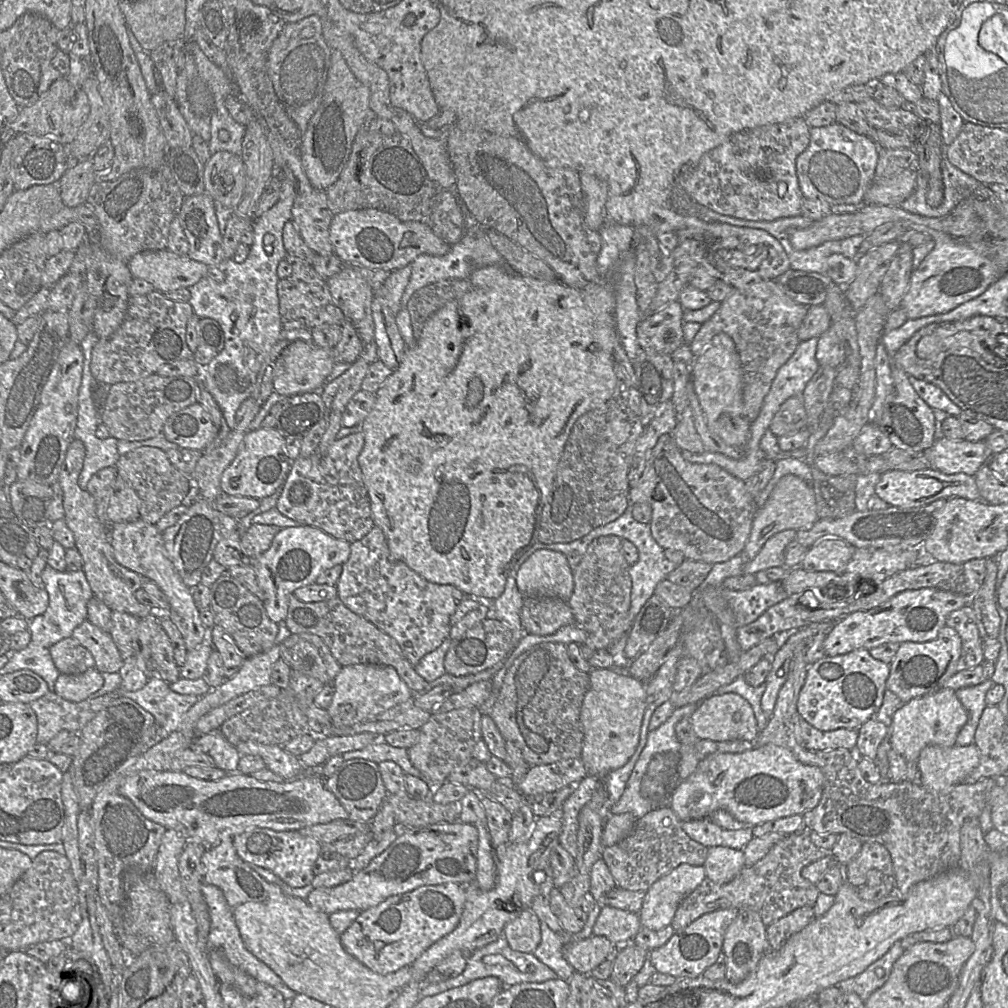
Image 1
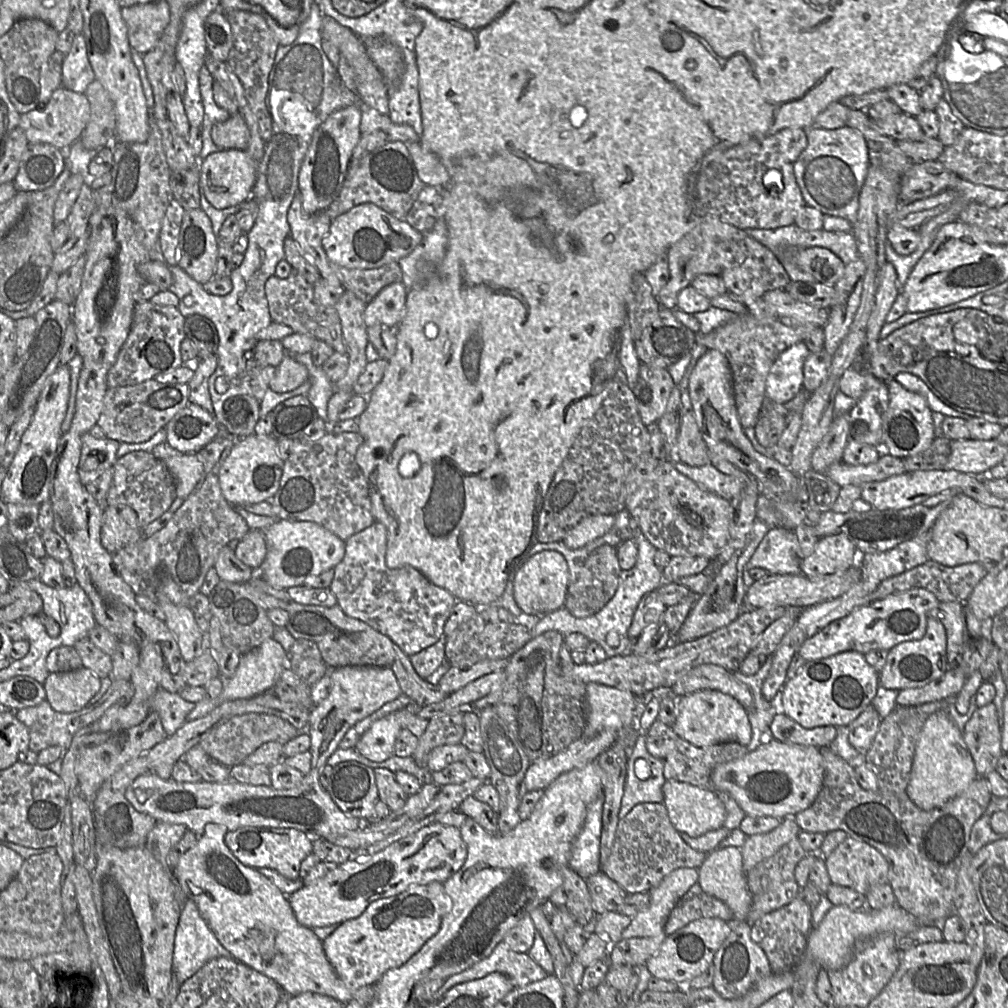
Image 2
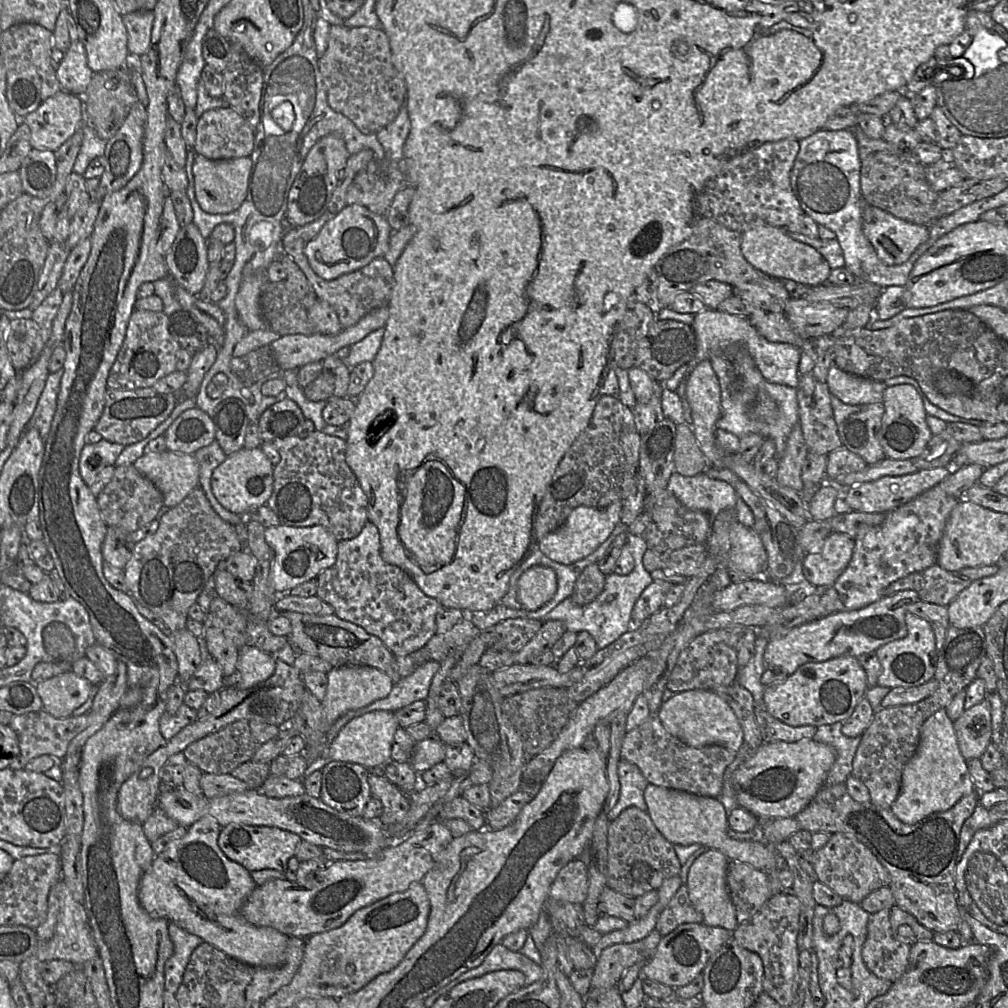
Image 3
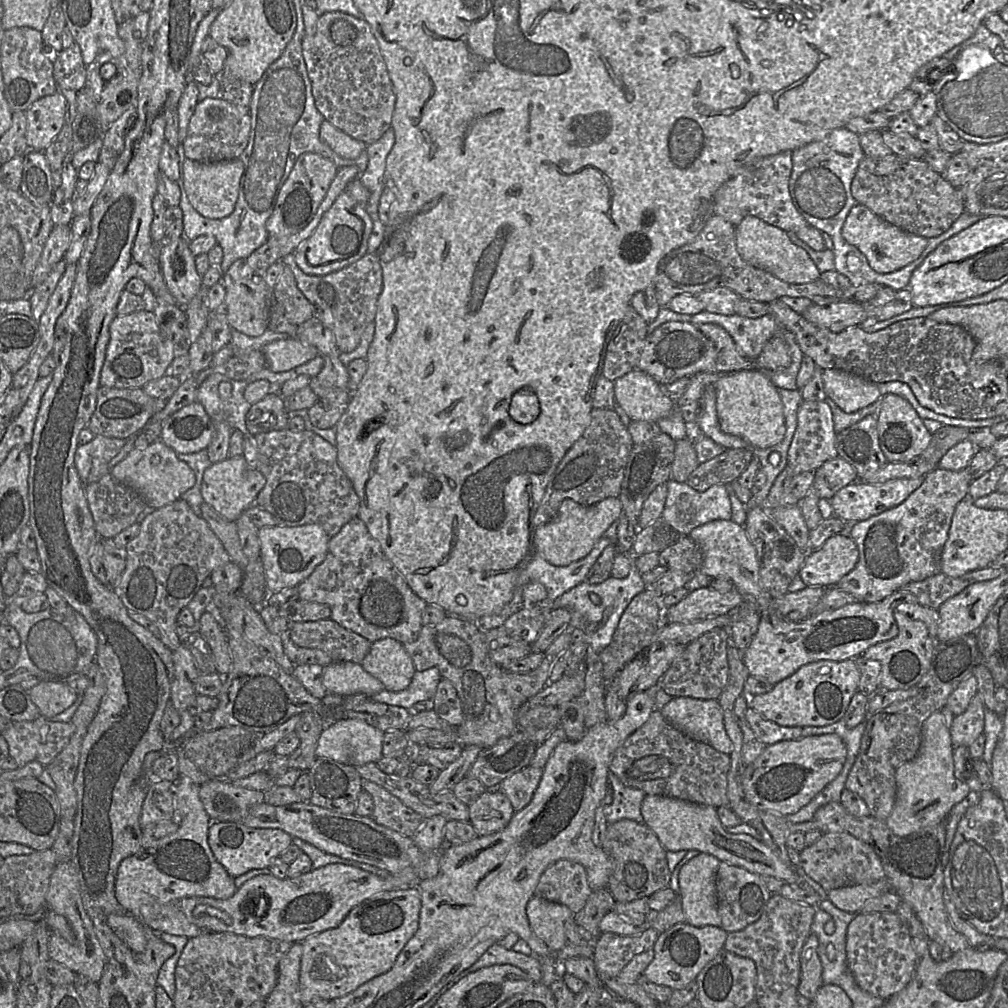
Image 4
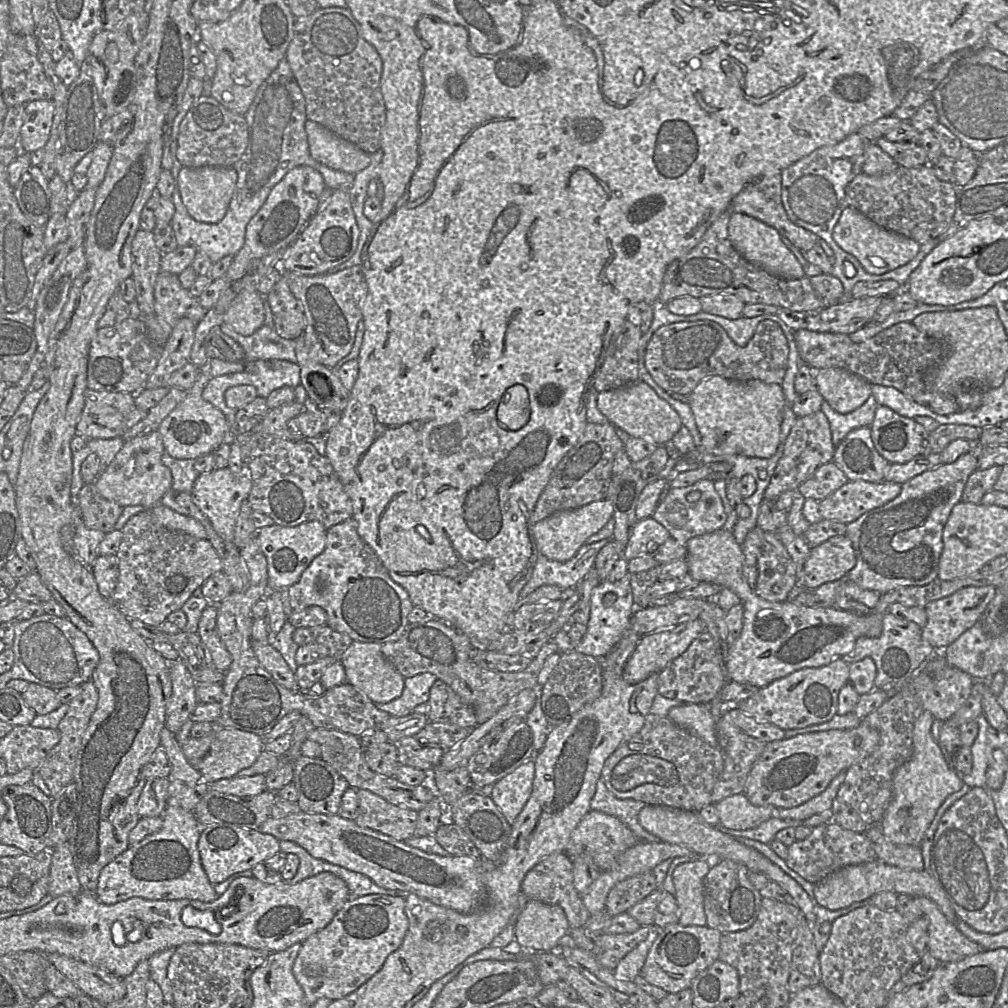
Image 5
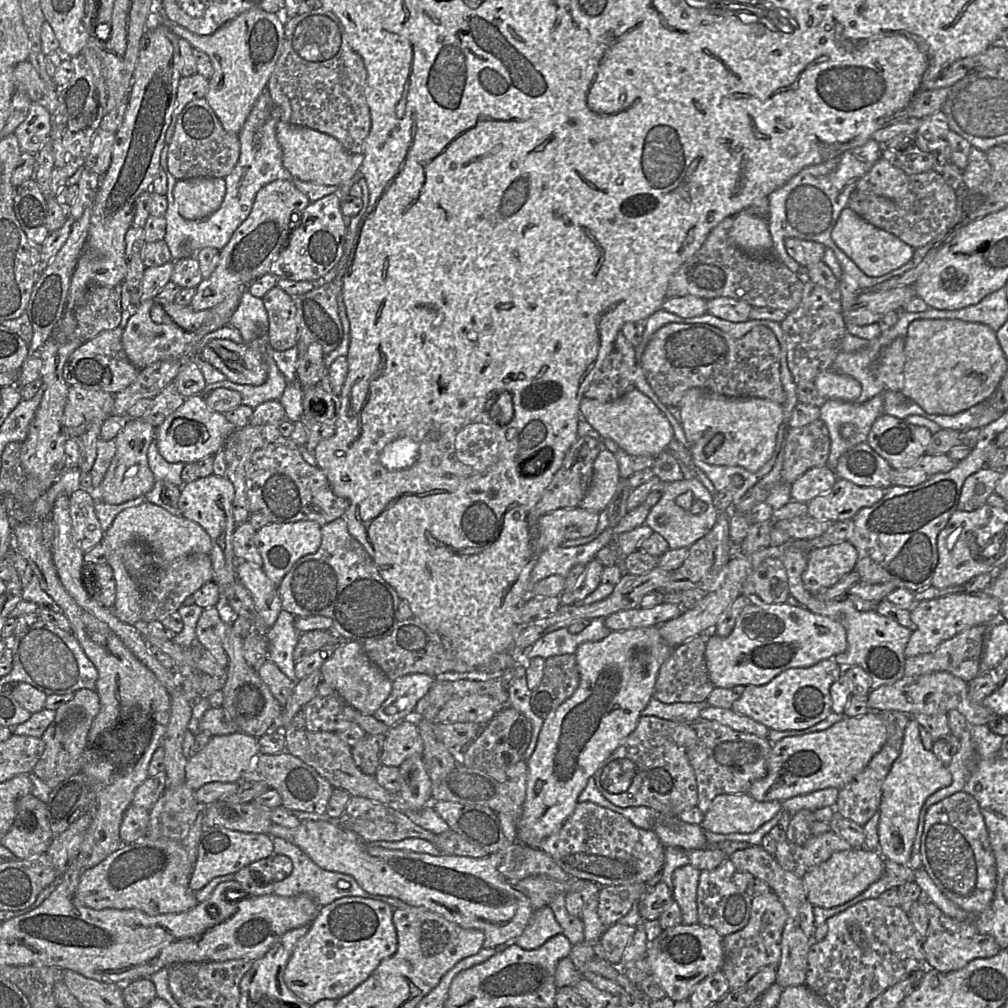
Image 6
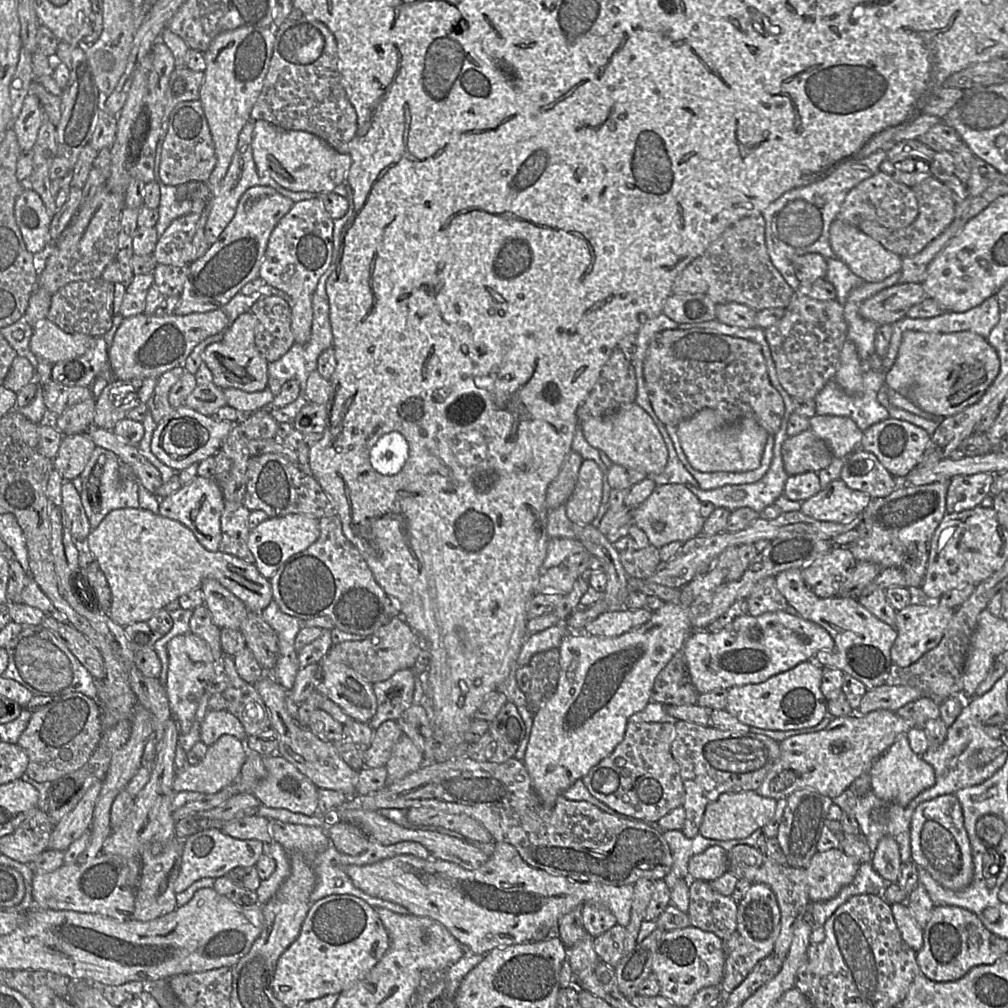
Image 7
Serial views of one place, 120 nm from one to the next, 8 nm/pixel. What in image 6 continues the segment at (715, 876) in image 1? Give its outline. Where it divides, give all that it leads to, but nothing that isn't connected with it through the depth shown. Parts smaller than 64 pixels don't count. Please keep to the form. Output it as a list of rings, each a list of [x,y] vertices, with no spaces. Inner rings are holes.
[[[692,865],[677,868],[673,873],[672,897],[680,907],[682,924],[698,923],[697,889],[701,871]]]

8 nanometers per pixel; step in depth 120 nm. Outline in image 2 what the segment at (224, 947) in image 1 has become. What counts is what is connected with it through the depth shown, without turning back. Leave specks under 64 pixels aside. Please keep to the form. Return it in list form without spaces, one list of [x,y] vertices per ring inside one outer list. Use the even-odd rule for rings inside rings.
[[[187,899],[175,933],[173,976],[182,984],[208,961],[218,957],[233,958],[202,918],[195,902]]]

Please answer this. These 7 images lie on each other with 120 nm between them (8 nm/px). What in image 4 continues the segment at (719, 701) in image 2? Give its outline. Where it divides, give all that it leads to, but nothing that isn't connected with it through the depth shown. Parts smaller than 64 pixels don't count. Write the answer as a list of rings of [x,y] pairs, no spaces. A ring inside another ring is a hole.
[[[674,697],[660,712],[665,720],[689,738],[731,754],[733,744],[725,731],[718,700]]]

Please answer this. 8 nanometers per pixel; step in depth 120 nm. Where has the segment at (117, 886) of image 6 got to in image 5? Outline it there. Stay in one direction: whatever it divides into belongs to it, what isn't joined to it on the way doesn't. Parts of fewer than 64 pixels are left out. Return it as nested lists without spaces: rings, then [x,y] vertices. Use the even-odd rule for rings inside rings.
[[[168,805],[161,817],[163,825],[159,832],[130,845],[102,869],[96,891],[100,902],[112,905],[133,897],[211,902],[219,897],[201,864],[198,851],[201,826],[195,814],[181,807]]]

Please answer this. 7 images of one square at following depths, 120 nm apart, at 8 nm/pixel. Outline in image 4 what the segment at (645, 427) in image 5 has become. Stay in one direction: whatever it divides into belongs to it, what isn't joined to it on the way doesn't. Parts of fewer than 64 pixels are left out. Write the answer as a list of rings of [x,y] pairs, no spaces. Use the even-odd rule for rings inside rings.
[[[635,369],[614,381],[616,403],[625,411],[631,420],[658,422],[667,417],[675,409],[675,400],[665,395],[660,385],[650,375]]]

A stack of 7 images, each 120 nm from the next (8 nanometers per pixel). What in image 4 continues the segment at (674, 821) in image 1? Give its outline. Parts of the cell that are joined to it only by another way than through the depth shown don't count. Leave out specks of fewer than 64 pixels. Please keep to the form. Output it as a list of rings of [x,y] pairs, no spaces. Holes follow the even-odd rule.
[[[622,819],[610,824],[602,848],[612,862],[608,889],[616,902],[648,898],[655,892],[668,888],[672,872],[667,864],[667,850],[645,823]]]

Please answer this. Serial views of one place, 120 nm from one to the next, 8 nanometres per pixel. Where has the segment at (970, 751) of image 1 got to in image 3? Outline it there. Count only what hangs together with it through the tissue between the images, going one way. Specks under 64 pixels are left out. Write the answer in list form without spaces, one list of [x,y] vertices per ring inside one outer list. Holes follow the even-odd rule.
[[[945,708],[939,709],[921,727],[917,750],[903,768],[900,793],[891,811],[900,821],[912,825],[932,813],[950,809],[962,797],[974,791],[967,760],[959,749],[954,722]]]

